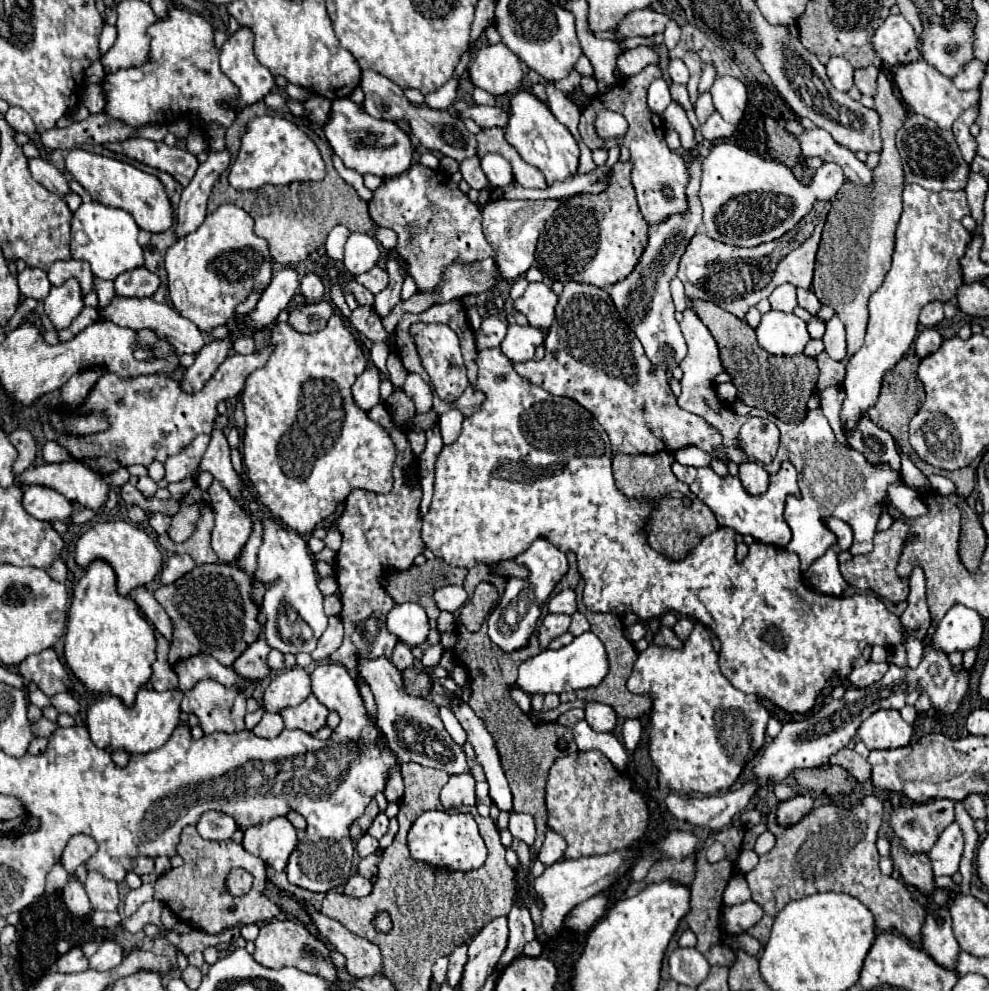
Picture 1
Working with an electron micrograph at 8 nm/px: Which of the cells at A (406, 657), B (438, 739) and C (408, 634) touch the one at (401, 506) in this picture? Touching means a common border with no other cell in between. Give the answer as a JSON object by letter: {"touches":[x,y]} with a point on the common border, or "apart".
{"A":{"touches":[393,649]},"B":{"touches":[366,657]},"C":{"touches":[388,627]}}

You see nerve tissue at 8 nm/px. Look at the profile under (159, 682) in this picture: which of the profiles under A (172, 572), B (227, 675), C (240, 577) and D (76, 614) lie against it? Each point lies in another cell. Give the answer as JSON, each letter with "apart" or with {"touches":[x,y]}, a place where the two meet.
{"A":"apart","B":{"touches":[176,674]},"C":{"touches":[167,655]},"D":{"touches":[154,660]}}

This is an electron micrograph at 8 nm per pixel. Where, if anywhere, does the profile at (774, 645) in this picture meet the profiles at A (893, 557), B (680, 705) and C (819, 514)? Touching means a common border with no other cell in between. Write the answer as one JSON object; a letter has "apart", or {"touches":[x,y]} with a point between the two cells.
{"A":{"touches":[874,594]},"B":{"touches":[732,683]},"C":{"touches":[797,558]}}

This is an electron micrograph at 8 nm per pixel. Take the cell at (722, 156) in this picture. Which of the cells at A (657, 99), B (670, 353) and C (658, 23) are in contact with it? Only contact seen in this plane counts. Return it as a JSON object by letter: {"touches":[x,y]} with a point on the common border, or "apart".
{"A":"apart","B":{"touches":[698,192]},"C":"apart"}

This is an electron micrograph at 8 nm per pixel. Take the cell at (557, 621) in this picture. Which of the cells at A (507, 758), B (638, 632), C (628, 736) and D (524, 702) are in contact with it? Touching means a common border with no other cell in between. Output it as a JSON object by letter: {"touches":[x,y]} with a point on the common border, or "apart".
{"A":{"touches":[538,631]},"B":"apart","C":"apart","D":"apart"}

